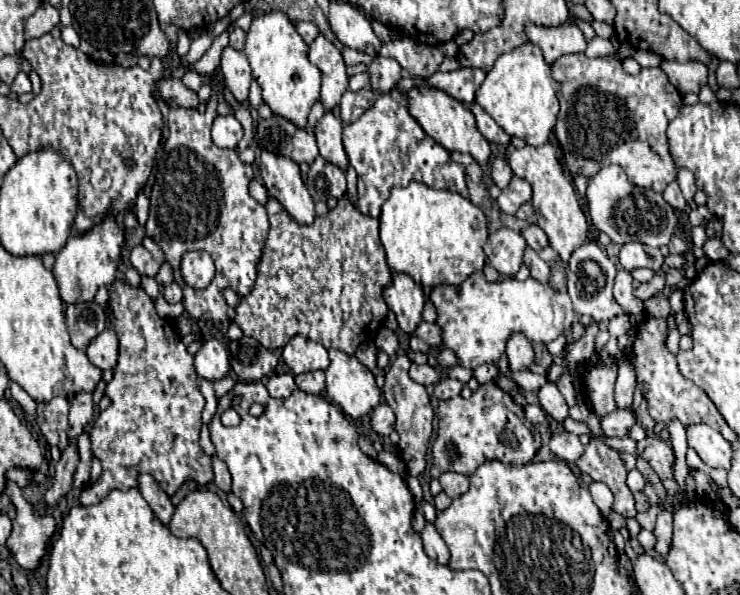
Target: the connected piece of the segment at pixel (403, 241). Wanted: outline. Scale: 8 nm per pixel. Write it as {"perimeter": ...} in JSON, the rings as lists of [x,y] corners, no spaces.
{"perimeter":[[[412,181],[408,187],[392,187],[388,201],[380,213],[380,241],[386,251],[388,265],[394,273],[410,275],[422,287],[438,287],[444,283],[460,285],[474,271],[482,271],[486,255],[482,245],[486,243],[486,217],[468,199],[452,191],[438,191],[424,183]]]}

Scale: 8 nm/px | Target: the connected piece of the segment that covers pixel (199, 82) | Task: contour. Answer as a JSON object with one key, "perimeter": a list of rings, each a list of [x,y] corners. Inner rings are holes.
{"perimeter":[[[186,71],[186,73],[184,73],[184,77],[182,77],[182,83],[184,83],[188,89],[192,89],[192,91],[198,91],[202,85],[210,83],[210,77],[202,77],[202,75],[198,75],[198,73]]]}

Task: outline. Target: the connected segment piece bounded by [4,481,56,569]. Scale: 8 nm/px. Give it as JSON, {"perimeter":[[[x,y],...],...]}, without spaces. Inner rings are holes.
{"perimeter":[[[14,481],[6,483],[4,495],[8,495],[16,505],[12,535],[6,541],[8,549],[14,553],[20,567],[36,569],[40,557],[46,553],[46,543],[56,531],[56,521],[52,515],[38,515],[34,507],[22,497],[22,491]]]}

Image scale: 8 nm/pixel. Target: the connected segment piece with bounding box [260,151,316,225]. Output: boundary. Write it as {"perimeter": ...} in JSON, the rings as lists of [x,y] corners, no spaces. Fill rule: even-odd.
{"perimeter":[[[262,151],[260,175],[268,189],[268,195],[276,197],[294,221],[298,221],[300,225],[308,225],[314,221],[314,201],[306,185],[302,183],[298,165],[292,163],[292,159]]]}

